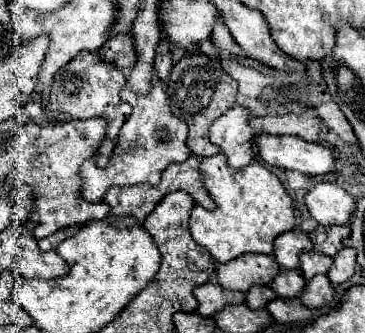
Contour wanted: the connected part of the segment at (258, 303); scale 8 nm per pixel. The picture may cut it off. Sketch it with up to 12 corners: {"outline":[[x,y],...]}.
{"outline":[[253,285],[247,291],[247,305],[263,309],[277,295],[267,285]]}

